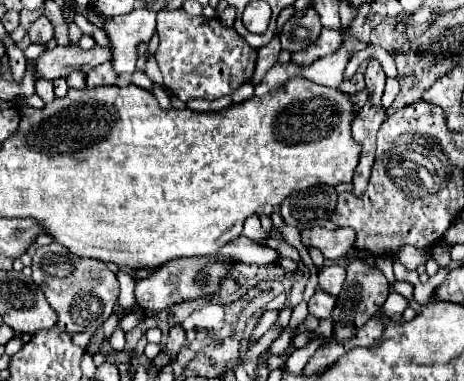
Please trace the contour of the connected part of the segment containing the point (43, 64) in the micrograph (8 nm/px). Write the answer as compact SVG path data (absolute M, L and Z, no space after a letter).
M79 44L57 46L53 50L45 50L35 60L37 66L35 78L55 80L59 76L69 76L73 70L89 72L89 68L95 68L97 64L109 60L111 60L111 50L99 44L95 44L91 50L83 50Z

